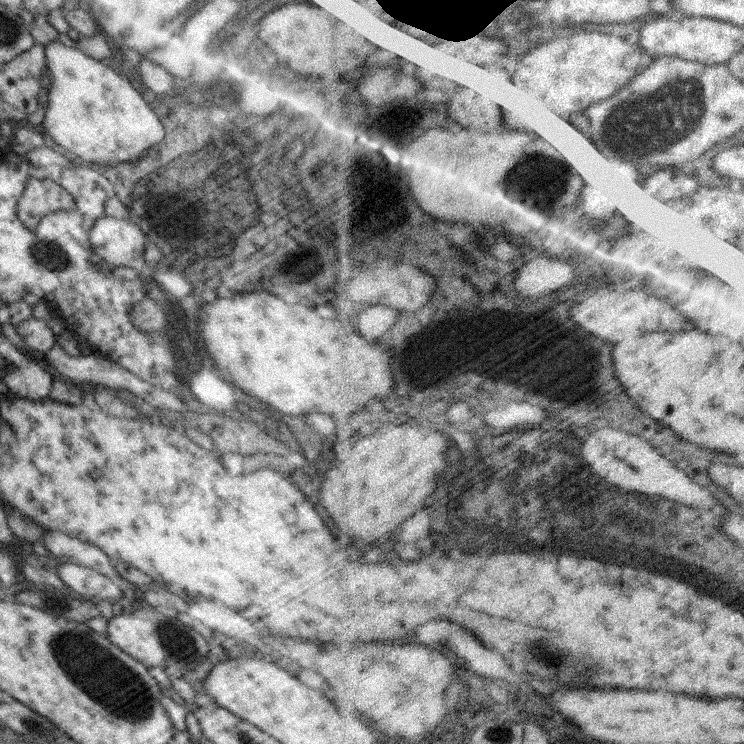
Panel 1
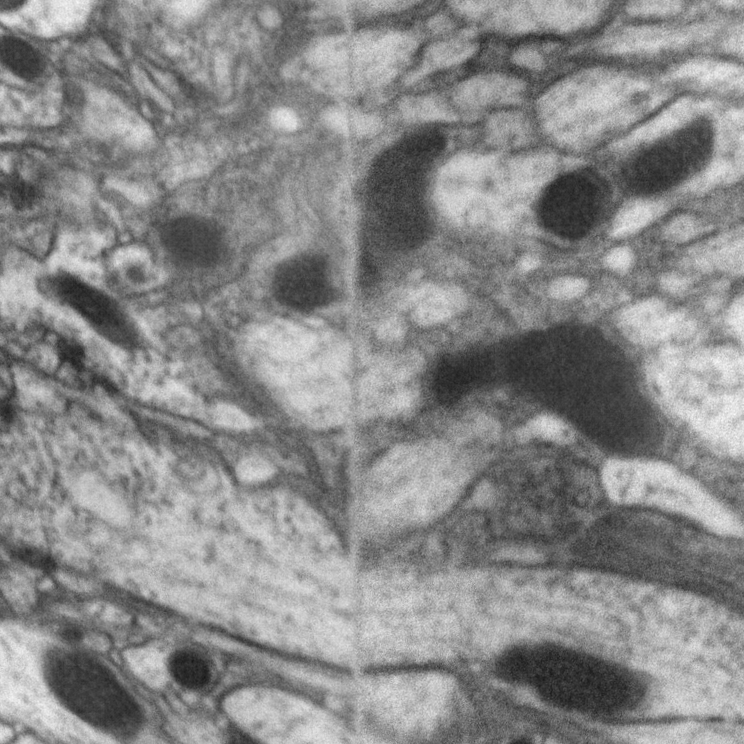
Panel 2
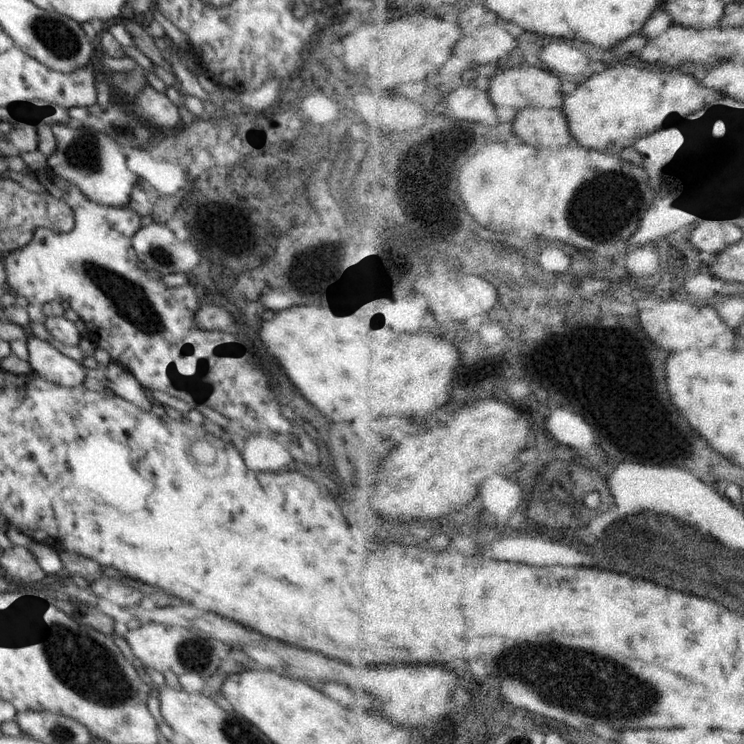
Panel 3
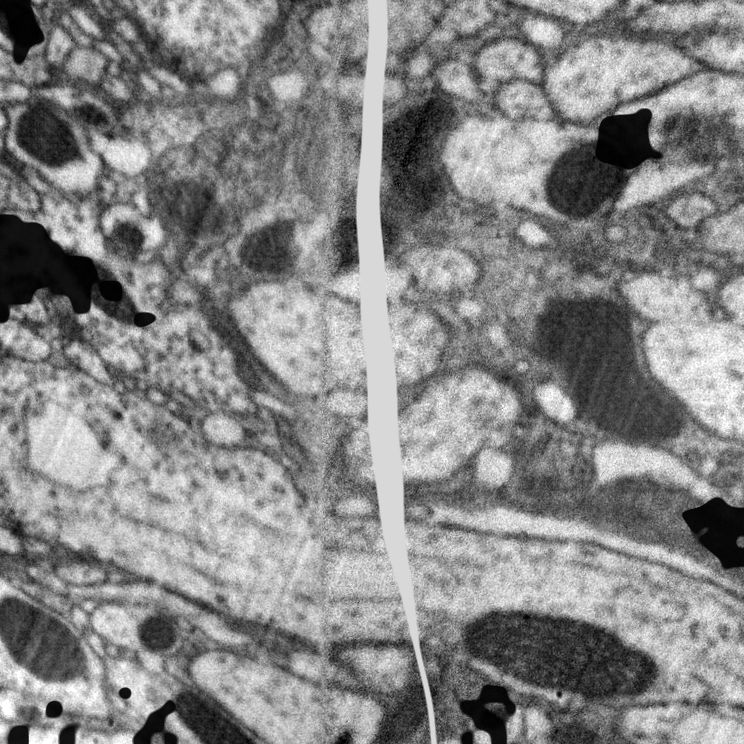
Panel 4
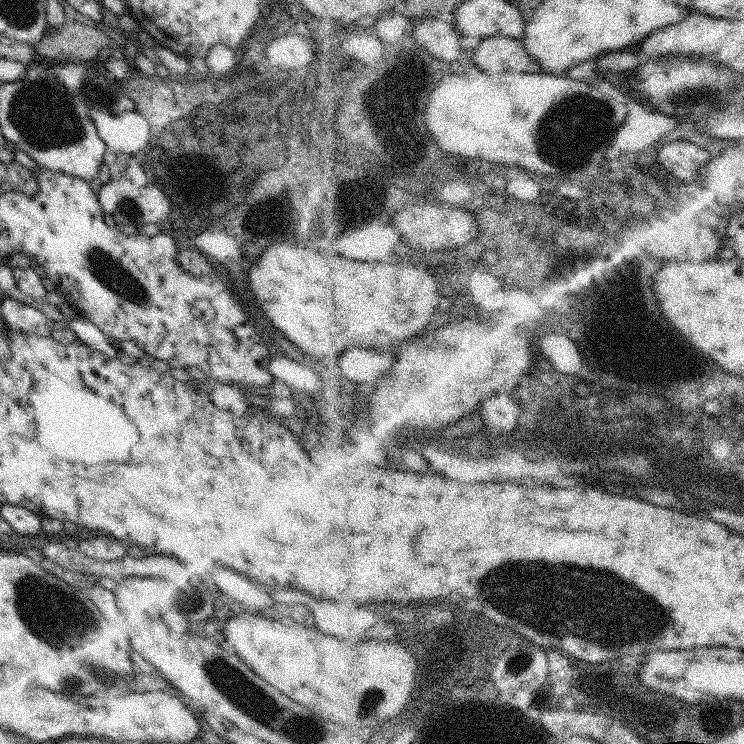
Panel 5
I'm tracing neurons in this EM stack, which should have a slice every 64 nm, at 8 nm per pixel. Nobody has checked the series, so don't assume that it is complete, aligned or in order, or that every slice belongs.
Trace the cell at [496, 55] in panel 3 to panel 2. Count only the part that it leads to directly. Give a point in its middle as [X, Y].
[449, 53]

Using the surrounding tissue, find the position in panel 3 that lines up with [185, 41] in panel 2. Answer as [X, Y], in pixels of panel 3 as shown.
[216, 26]

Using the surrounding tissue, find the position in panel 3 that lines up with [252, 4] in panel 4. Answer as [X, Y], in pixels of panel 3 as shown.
[295, 24]

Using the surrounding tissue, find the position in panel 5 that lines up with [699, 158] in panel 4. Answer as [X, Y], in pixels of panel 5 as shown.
[679, 108]

